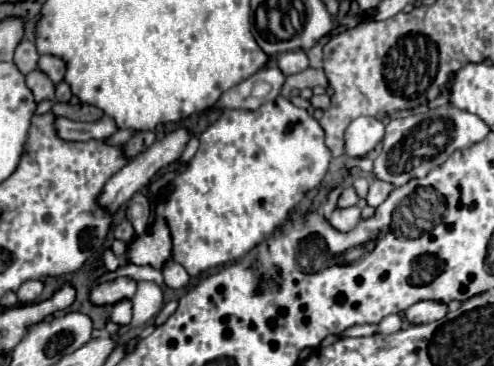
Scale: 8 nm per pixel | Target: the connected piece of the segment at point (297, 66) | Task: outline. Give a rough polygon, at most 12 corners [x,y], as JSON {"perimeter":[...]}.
{"perimeter":[[287,51],[275,57],[285,75],[309,67],[303,51]]}

